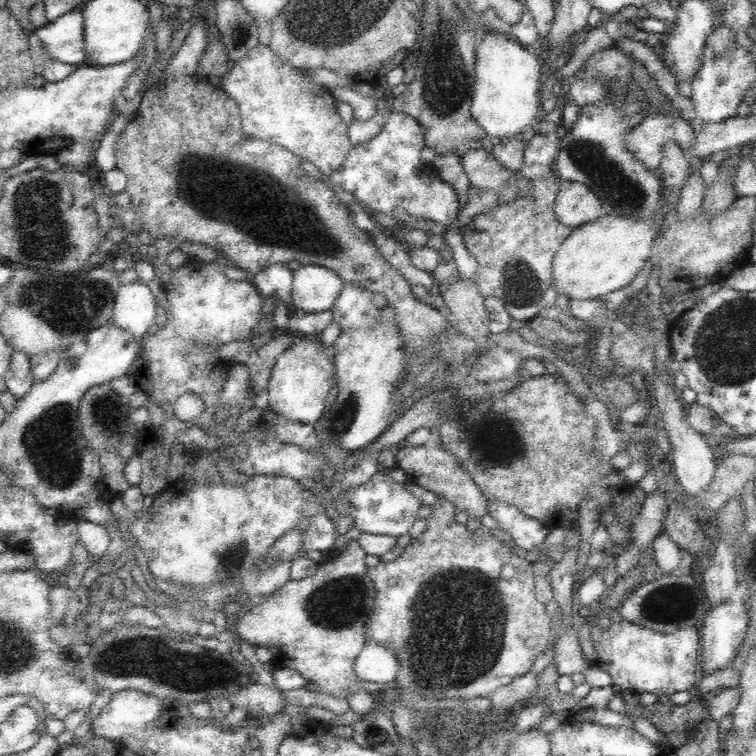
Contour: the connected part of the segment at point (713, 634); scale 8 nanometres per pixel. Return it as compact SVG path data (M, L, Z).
M743 600L726 601L719 605L713 605L704 620L704 626L700 628L700 652L702 654L702 661L699 662L699 674L707 675L720 670L738 656L740 648L743 647L743 642L748 636L749 614L746 603Z

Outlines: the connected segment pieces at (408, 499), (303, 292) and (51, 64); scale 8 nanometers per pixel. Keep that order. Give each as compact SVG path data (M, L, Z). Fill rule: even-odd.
M378 472L372 480L358 486L356 490L352 490L347 497L351 505L346 513L351 515L354 522L353 526L356 526L361 533L387 534L395 537L410 531L412 524L418 517L418 509L422 505L404 484L394 482L390 476L386 476L382 472Z
M300 265L293 271L291 305L306 312L331 310L342 290L340 275L325 266Z
M35 32L29 35L28 51L30 51L30 58L34 61L34 71L43 76L47 82L58 82L76 70L76 66L48 56L48 52L44 51L44 47L40 44L40 38L36 36Z

